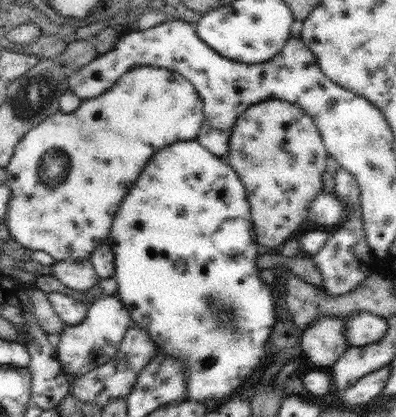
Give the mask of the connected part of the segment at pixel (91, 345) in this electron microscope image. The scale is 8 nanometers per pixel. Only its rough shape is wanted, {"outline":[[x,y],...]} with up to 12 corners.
{"outline":[[116,295],[54,337],[68,377],[104,365],[134,321]]}

